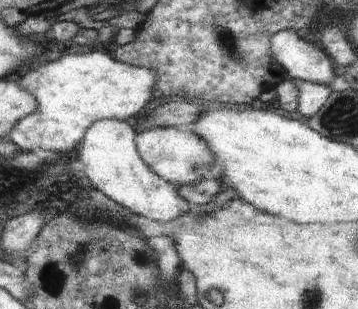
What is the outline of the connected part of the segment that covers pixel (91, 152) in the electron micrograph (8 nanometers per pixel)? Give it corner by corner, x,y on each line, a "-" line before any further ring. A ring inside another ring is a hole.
104,119
103,121
93,123
93,125
87,129
87,133
85,133
81,145
79,145
75,152
75,156
79,157
81,163
85,165
85,175
87,179
95,185
97,190
102,191
109,199
115,201
115,203
152,220
169,221
185,213
187,210
193,210
193,205
185,201
178,194
177,187
174,187
172,183
165,181
162,177
159,177
159,175
151,171
151,169
144,164
144,161
137,152
134,140
135,135
133,127
131,127
127,121

